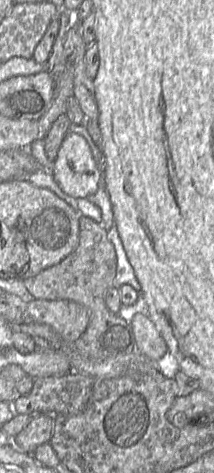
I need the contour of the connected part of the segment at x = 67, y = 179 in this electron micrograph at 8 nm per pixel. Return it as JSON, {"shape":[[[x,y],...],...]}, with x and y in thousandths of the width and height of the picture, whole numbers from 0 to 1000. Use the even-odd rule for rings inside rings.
{"shape":[[[346,279],[304,290],[252,340],[248,376],[313,412],[369,421],[435,414],[463,393],[463,359],[402,294]]]}

